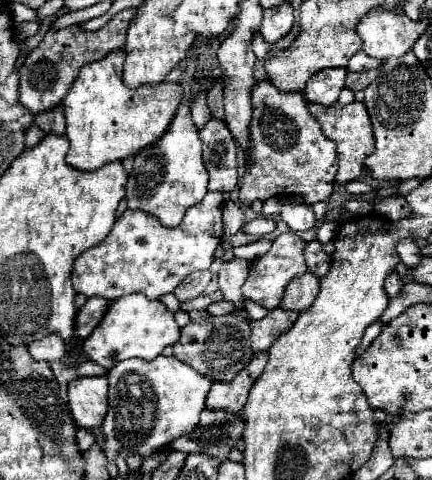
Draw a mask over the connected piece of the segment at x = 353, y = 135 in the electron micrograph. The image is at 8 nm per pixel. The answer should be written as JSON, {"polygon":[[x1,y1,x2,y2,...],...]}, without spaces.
{"polygon":[[351,102,347,106,333,104,333,106,317,106,309,104,311,114,321,122,323,134,337,144,337,160,339,160,339,170,335,174,337,184,347,184,363,172,363,160,373,154,375,150,375,140,373,140,373,130,371,130,371,120,367,114,367,108,363,102]]}

